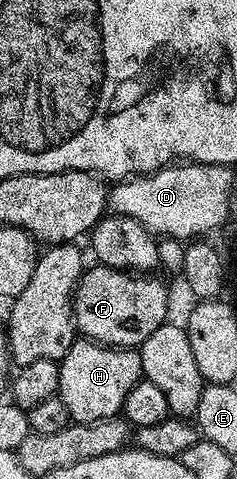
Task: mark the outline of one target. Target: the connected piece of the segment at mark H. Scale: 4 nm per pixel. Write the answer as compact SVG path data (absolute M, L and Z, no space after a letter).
M86 338L76 339L59 361L58 396L65 402L72 421L91 424L118 417L125 406L129 390L142 377L141 358L134 348L108 348Z

